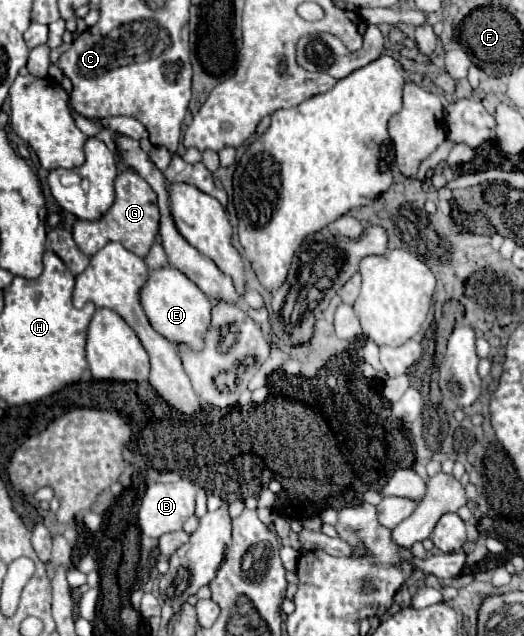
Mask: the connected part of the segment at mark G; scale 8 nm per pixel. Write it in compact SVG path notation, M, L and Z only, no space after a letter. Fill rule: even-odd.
M126 170L118 174L116 178L116 200L110 206L110 210L100 220L94 220L94 222L76 220L72 228L72 236L74 236L76 246L86 256L94 256L108 242L120 242L126 250L144 258L158 236L158 216L160 212L158 212L154 190L148 186L148 182L138 172Z

